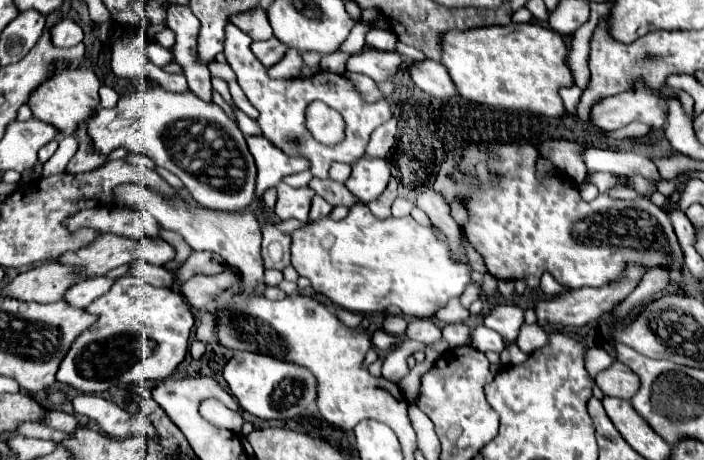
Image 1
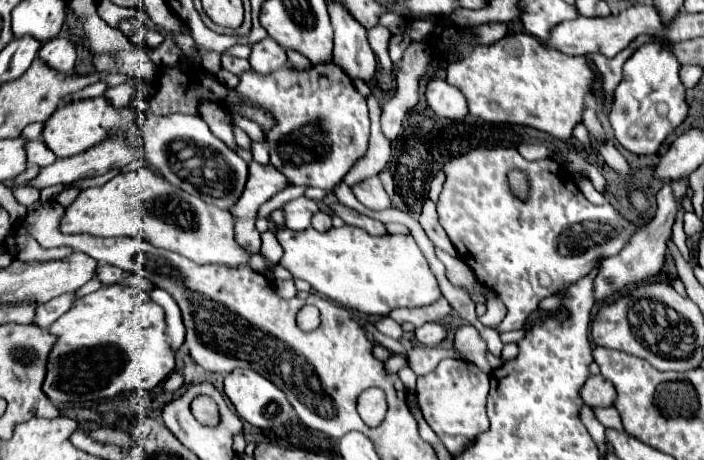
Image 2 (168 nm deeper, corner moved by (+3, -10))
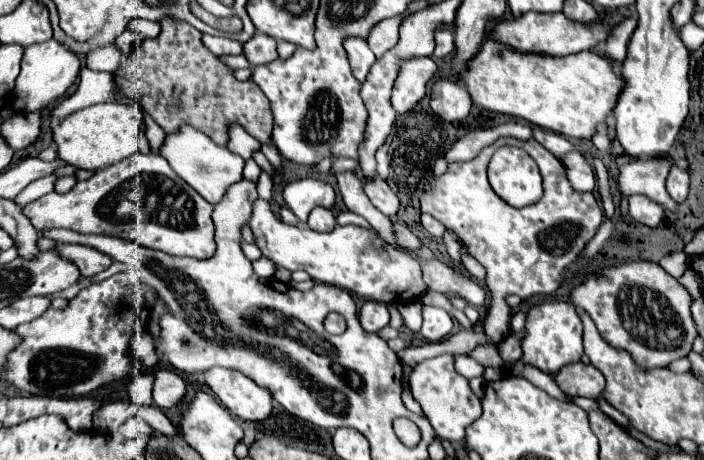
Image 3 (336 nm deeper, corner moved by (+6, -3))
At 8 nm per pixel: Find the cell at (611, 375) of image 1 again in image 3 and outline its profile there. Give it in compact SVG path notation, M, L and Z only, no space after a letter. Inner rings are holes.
M566 364L558 370L558 374L552 376L554 382L560 386L560 390L568 396L586 396L586 398L598 398L606 386L606 380L598 368L592 364Z

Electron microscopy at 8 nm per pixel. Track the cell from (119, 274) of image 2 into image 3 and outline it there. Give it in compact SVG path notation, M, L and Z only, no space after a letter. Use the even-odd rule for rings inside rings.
M56 244L54 248L64 260L72 262L80 268L82 276L94 276L102 270L106 270L112 264L112 258L102 254L96 248L82 246L82 244Z

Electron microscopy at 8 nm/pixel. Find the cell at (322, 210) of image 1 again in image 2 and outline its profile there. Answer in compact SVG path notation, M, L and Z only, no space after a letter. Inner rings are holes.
M315 213L311 219L311 227L317 231L329 231L331 229L331 217L327 213Z

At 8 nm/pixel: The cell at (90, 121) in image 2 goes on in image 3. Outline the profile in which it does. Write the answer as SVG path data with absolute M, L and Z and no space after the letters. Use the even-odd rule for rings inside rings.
M118 102L94 104L70 114L60 126L54 128L54 142L58 144L60 160L92 172L112 166L134 152L150 152L142 108Z

